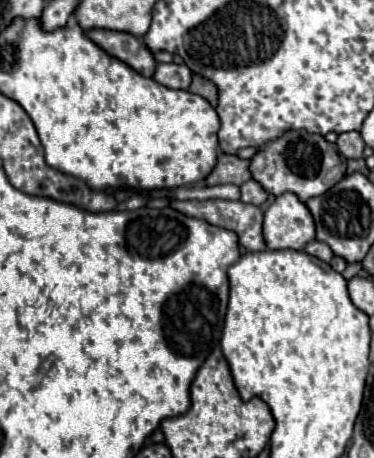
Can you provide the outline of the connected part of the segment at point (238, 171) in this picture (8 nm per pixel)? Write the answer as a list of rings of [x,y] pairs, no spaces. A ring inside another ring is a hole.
[[[219,154],[215,170],[205,178],[205,184],[215,186],[215,184],[235,184],[241,186],[251,178],[249,172],[249,160],[243,160],[239,156],[231,154]]]

